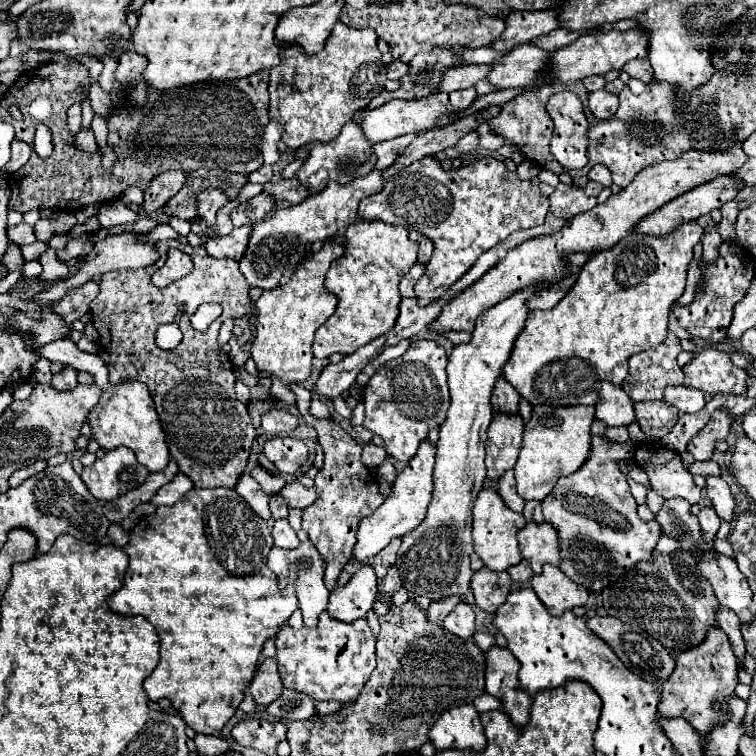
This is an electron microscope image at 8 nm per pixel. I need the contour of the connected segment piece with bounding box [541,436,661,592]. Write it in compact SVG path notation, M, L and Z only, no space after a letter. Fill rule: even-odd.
M591 436L591 450L585 464L577 472L561 476L553 492L549 492L541 504L545 520L551 522L559 534L559 568L589 592L601 592L639 562L651 562L661 536L661 526L657 522L643 522L639 518L637 502L631 496L627 478L619 470L621 460L633 458L631 440L617 443L605 436Z

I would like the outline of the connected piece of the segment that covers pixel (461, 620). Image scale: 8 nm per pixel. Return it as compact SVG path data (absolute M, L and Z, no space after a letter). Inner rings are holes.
M465 602L465 604L457 604L455 610L443 620L443 628L451 634L455 634L457 638L463 638L463 640L469 640L475 632L475 614L471 610L471 606Z

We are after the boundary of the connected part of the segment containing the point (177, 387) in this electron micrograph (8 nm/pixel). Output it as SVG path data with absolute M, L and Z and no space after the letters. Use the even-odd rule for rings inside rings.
M159 240L155 250L161 254L157 266L107 272L99 282L99 296L91 302L91 318L99 332L99 344L109 352L109 382L115 384L131 378L149 386L171 458L193 480L195 488L233 488L243 474L257 430L247 406L235 398L233 386L237 378L229 356L217 344L217 334L227 318L243 318L251 310L249 284L235 260L211 258L203 246ZM167 248L179 248L189 254L193 272L167 288L155 288L151 274L163 264ZM203 302L221 304L223 314L207 332L197 332L191 328L189 318ZM177 316L183 340L173 350L161 350L155 344L155 332L161 324L177 320Z

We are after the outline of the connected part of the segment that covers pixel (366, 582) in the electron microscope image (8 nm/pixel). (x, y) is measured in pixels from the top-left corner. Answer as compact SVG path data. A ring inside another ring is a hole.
M365 564L359 572L351 576L351 580L337 588L329 596L329 616L341 622L353 622L363 618L367 610L373 606L377 594L377 576L373 566Z

